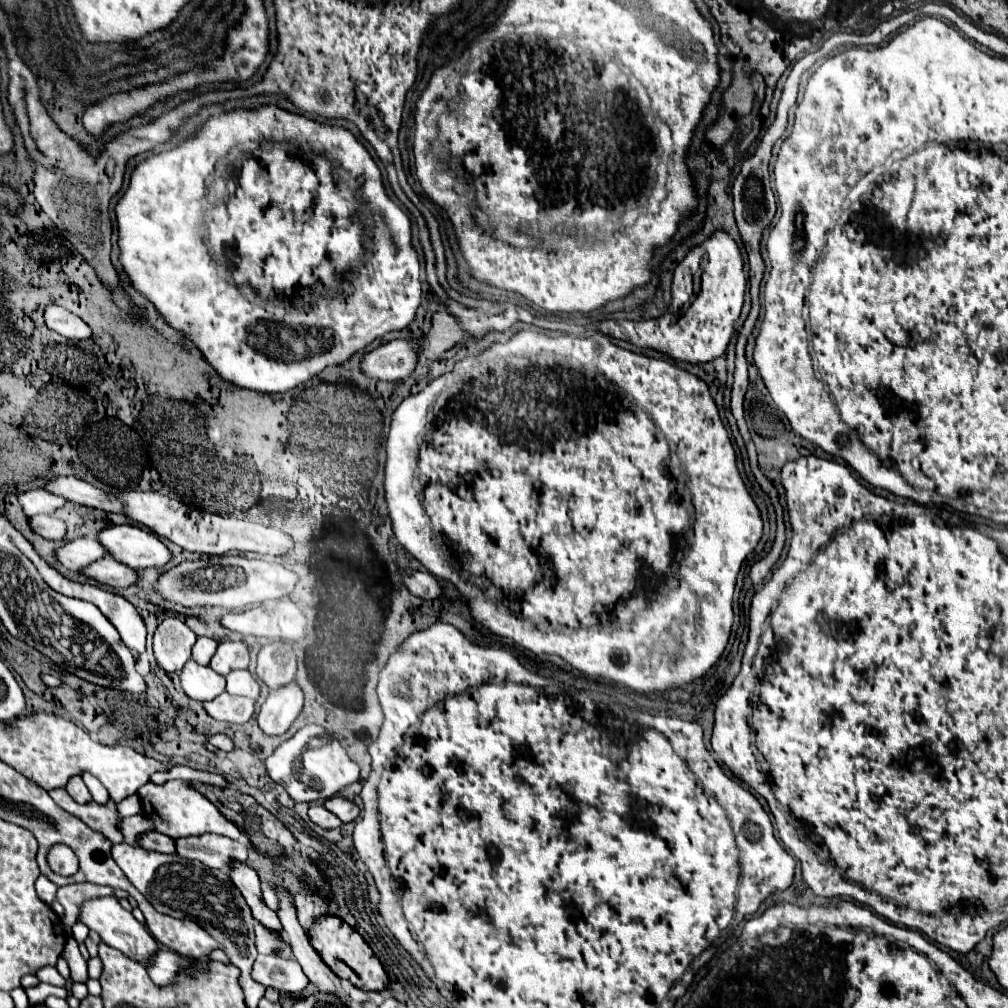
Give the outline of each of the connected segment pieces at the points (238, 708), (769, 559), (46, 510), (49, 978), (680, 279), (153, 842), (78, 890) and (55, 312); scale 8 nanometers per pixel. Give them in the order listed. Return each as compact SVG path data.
M228 692L216 696L210 702L204 702L206 712L222 722L234 722L234 724L244 724L252 718L254 714L256 700L246 698L246 696L232 696Z
M782 506L776 510L776 516L778 516L778 536L776 536L776 540L774 540L774 544L772 544L772 550L770 550L768 556L752 564L749 571L749 577L752 578L754 584L762 584L762 582L764 582L764 578L770 574L770 570L774 568L774 564L778 562L780 552L782 552L782 548L784 548L786 526L784 526L784 508L782 508Z
M42 488L38 490L28 490L18 494L20 506L26 516L36 516L36 514L54 514L60 510L68 500L62 496L56 496L52 492L44 492Z
M44 966L44 970L38 970L36 976L40 976L42 982L54 984L54 986L64 986L66 980L60 976L60 972L56 970L56 966Z
M714 230L714 234L692 248L680 266L674 270L672 278L672 302L670 310L660 318L652 320L602 320L596 322L596 330L606 336L630 340L636 346L650 346L670 354L674 360L682 362L710 362L724 354L732 334L734 324L740 316L746 290L744 260L740 246L730 236L728 230Z
M142 832L136 836L136 844L144 850L156 850L164 854L174 854L174 840L160 832Z
M76 882L76 884L68 884L58 888L56 900L64 906L64 926L74 926L78 920L78 906L84 898L98 898L98 896L112 896L114 888L110 886L100 886L100 884L92 884L92 882Z
M50 304L44 312L46 324L48 328L52 328L54 332L62 334L68 340L80 342L80 340L88 340L92 336L90 326L86 326L86 322L82 318L78 318L76 314L68 312L66 308L60 308L56 304Z

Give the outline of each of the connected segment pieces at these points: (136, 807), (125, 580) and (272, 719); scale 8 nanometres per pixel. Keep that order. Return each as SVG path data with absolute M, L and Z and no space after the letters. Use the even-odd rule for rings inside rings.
M133 794L123 799L119 804L117 804L117 808L121 819L143 812L140 798L137 794Z
M112 556L102 558L100 562L94 562L92 566L88 566L88 570L84 570L84 574L92 576L100 584L108 584L108 586L114 586L114 588L134 586L140 578L136 570L132 570L130 566L124 566L122 562L114 560Z
M296 682L272 690L260 708L256 722L266 734L284 734L304 704L304 692Z

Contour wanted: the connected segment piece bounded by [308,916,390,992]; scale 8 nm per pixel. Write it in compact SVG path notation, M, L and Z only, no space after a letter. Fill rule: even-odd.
M324 916L318 922L314 922L314 926L308 930L308 934L310 934L310 942L316 948L316 952L340 978L350 980L356 988L362 988L362 990L382 992L388 988L390 978L388 978L384 966L374 956L374 952L364 942L364 938L350 924L346 924L344 920L340 920L336 916Z

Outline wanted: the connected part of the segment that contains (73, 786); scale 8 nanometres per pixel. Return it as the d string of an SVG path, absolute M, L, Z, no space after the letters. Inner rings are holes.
M72 776L72 778L68 780L68 784L66 784L66 790L68 790L68 794L70 794L76 802L80 802L80 804L92 800L92 796L90 796L90 792L88 792L88 788L86 788L86 784L82 782L80 776Z

